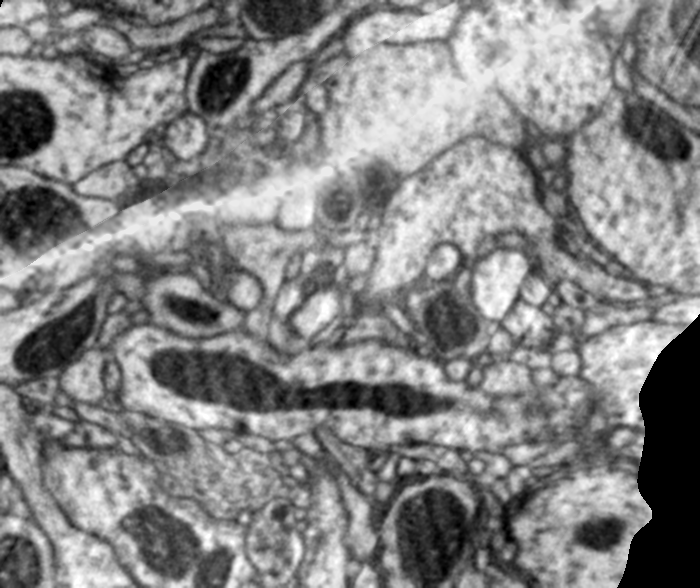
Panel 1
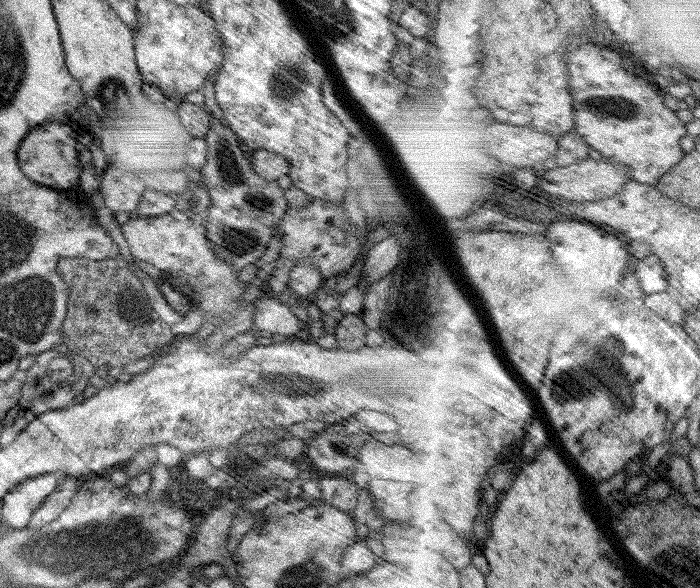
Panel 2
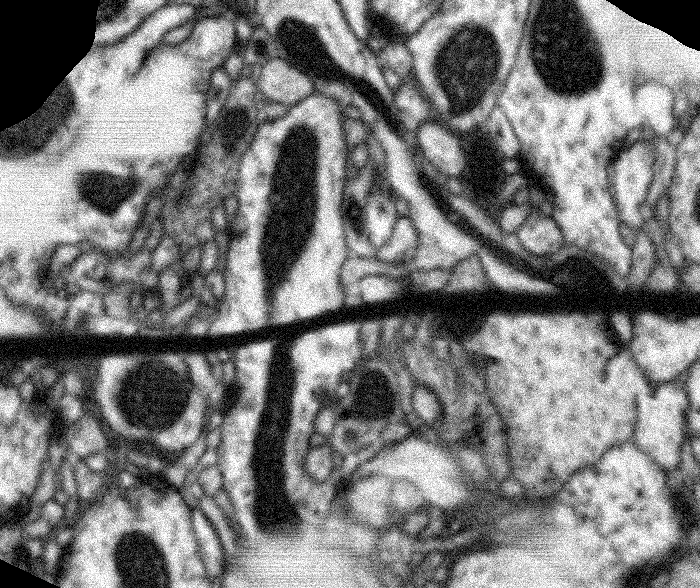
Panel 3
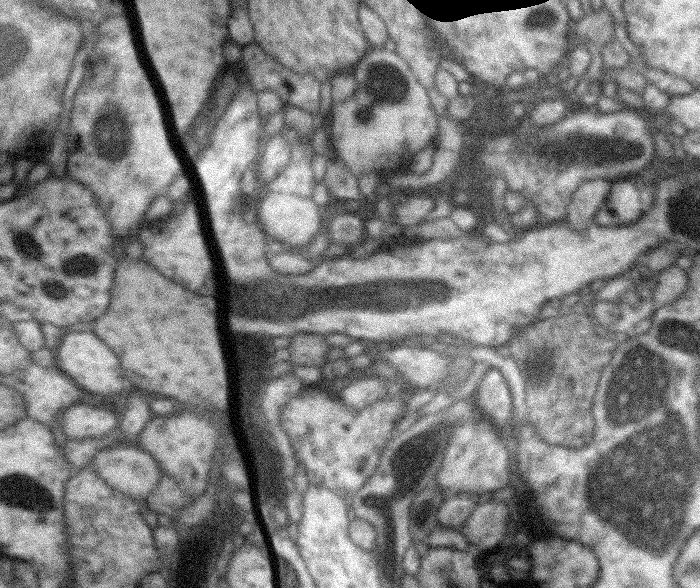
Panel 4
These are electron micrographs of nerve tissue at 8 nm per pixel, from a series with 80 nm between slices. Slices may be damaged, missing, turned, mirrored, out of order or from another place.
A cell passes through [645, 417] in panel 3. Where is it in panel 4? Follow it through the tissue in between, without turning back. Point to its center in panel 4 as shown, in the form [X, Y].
[84, 357]

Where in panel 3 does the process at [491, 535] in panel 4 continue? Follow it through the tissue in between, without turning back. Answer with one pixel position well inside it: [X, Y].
[281, 82]

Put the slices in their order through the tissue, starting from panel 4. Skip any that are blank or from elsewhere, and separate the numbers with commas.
4, 2, 1, 3

